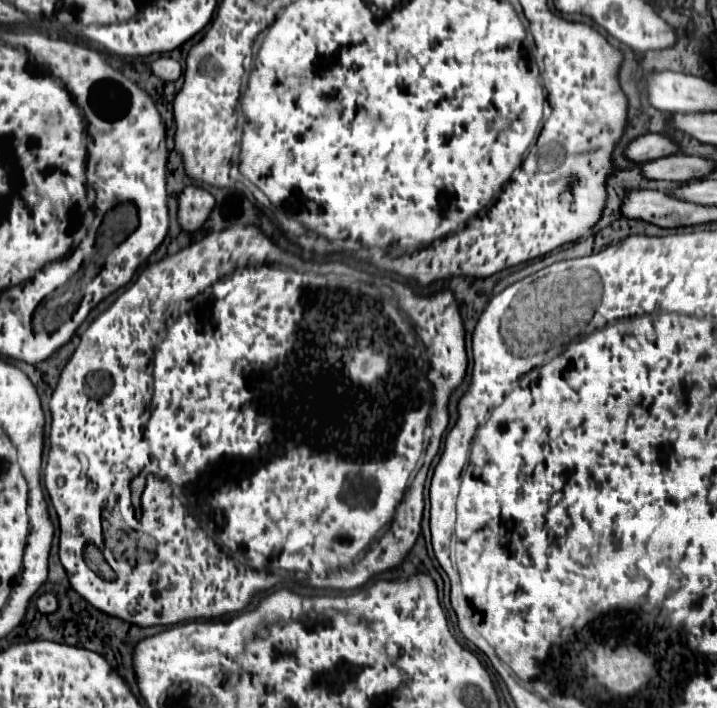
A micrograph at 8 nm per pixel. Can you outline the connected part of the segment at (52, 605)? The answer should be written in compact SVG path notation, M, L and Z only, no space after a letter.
M42 594L42 596L36 600L36 608L38 608L38 612L42 612L42 614L50 614L50 612L54 612L54 610L58 608L58 600L56 600L54 594Z

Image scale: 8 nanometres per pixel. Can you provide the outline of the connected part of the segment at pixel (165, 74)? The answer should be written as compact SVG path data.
M162 56L162 58L152 62L152 72L162 80L172 80L174 82L174 80L178 80L182 76L182 66L180 66L178 60Z

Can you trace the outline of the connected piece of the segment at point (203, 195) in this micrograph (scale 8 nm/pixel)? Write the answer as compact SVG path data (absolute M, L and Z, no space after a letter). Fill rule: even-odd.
M186 186L178 202L178 218L182 228L188 232L198 230L206 222L210 210L214 208L214 196L202 186Z

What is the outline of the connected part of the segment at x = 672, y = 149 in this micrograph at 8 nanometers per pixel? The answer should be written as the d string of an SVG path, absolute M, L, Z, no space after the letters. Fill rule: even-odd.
M642 134L634 138L624 150L624 156L630 162L638 162L638 164L670 154L676 154L676 144L662 134Z

